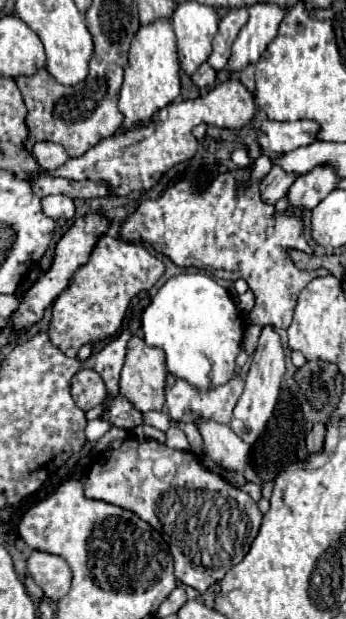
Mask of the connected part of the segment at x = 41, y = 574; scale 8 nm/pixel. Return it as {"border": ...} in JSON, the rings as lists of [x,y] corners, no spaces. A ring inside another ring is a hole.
{"border":[[[33,551],[27,559],[27,573],[43,589],[45,597],[49,597],[55,603],[61,597],[65,597],[69,591],[71,569],[63,561],[63,557],[55,557],[43,551]]]}

